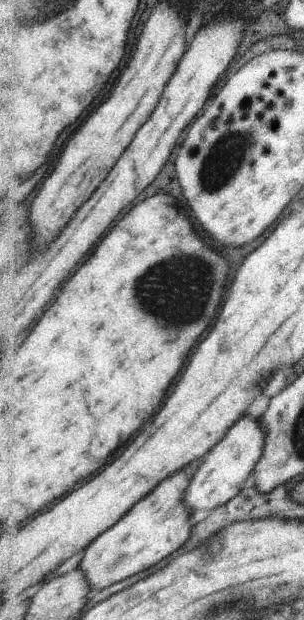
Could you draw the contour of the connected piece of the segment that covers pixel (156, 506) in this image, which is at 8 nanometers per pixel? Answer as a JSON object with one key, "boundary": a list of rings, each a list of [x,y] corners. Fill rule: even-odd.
{"boundary":[[[201,462],[191,469],[181,469],[168,477],[153,493],[135,505],[115,527],[103,533],[85,551],[79,568],[87,573],[87,579],[95,591],[111,587],[128,577],[155,567],[163,559],[171,557],[187,545],[187,541],[191,541],[193,529],[202,518],[191,515],[191,511],[185,505],[185,497],[199,467]]]}

